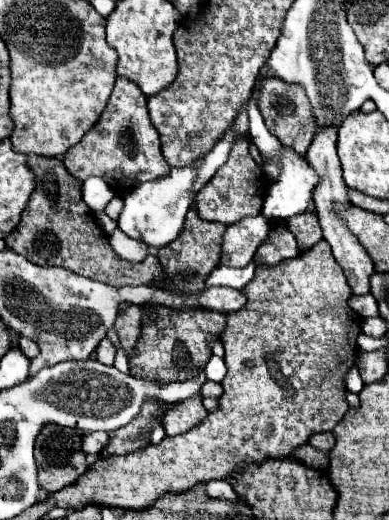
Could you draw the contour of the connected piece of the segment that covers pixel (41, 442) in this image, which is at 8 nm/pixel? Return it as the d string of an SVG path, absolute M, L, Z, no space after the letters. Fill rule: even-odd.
M48 425L36 437L36 465L38 483L48 493L54 493L66 485L72 485L80 475L86 473L86 455L80 451L82 437L72 429L58 429ZM64 431L70 431L66 435ZM60 449L70 449L70 453L60 453Z

